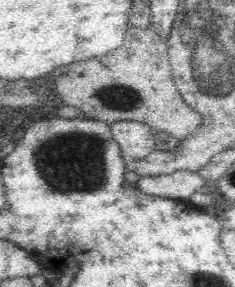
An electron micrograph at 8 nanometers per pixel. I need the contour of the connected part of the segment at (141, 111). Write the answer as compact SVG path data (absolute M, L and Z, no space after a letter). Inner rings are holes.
M129 26L125 44L117 52L69 64L67 72L55 80L55 94L64 105L79 108L89 119L109 124L131 120L183 142L199 130L203 117L181 98L173 82L167 48L157 32Z

